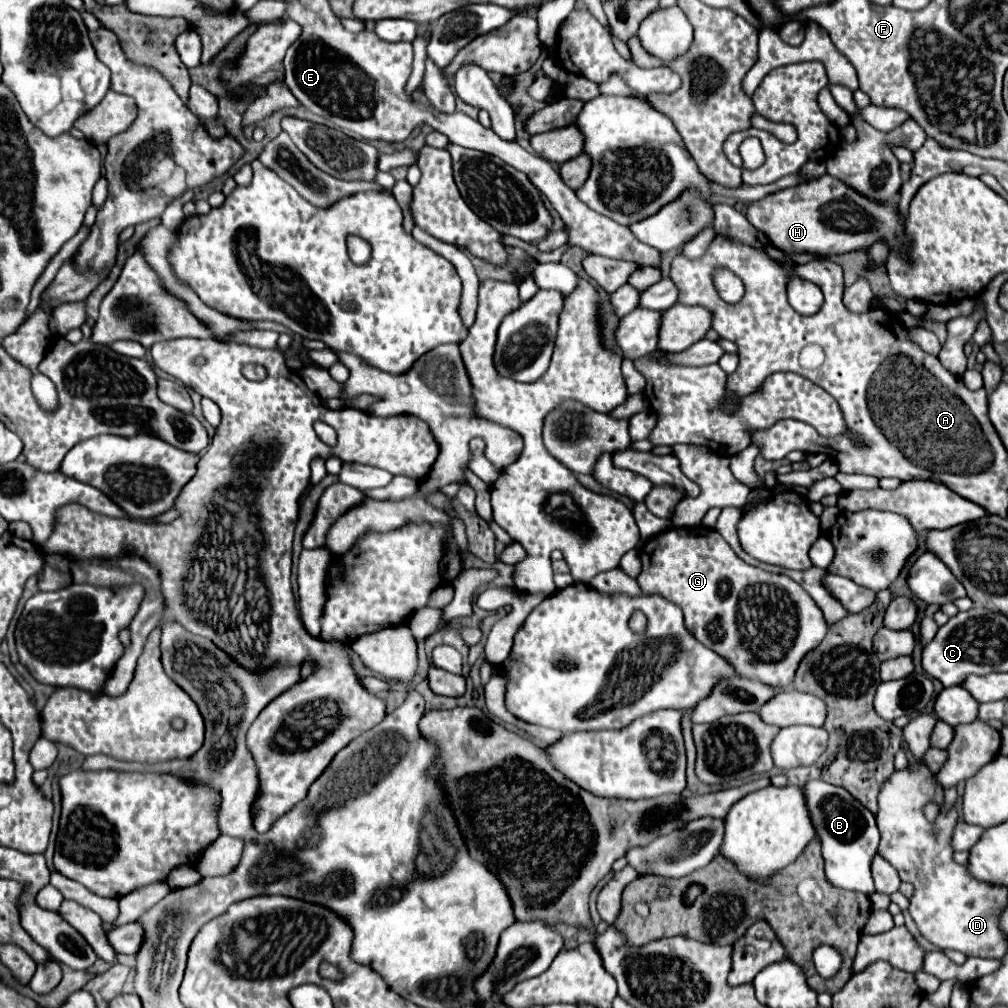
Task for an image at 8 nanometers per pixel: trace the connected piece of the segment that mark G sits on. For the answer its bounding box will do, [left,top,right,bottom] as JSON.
[638,527,828,689]

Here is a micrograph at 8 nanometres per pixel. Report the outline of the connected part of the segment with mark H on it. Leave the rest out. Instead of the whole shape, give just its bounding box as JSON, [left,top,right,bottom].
[746,175,906,257]

